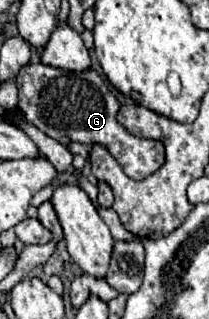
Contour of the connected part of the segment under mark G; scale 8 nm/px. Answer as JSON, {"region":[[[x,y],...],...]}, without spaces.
{"region":[[[27,64],[17,74],[19,88],[19,108],[27,122],[35,124],[49,138],[59,144],[79,142],[85,146],[103,146],[121,164],[125,174],[133,180],[143,180],[157,172],[165,160],[165,148],[159,140],[147,140],[131,136],[127,128],[117,122],[117,112],[121,108],[119,98],[109,88],[109,84],[95,72],[67,72],[47,64]]]}

